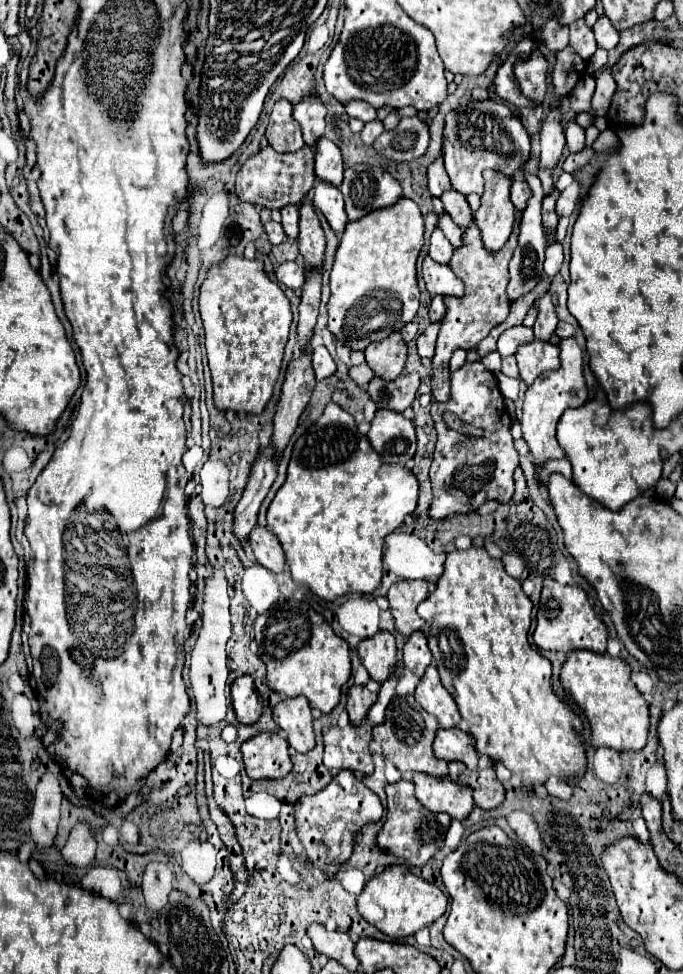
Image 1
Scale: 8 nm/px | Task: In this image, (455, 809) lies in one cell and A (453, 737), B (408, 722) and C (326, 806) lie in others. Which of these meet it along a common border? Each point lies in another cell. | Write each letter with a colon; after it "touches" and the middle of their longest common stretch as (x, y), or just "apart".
A: apart
B: touches (430, 774)
C: apart

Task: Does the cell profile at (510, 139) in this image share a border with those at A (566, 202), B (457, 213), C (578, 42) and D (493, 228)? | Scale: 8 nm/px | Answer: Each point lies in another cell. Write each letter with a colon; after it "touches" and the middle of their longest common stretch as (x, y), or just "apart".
A: apart
B: touches (458, 191)
C: apart
D: touches (496, 171)

